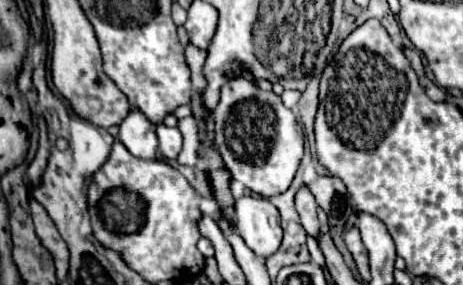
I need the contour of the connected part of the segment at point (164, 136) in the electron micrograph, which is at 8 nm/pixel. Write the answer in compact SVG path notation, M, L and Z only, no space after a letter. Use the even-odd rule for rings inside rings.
M159 124L157 126L157 138L159 138L159 150L165 158L177 158L177 154L181 152L181 142L183 136L177 128L169 128Z

